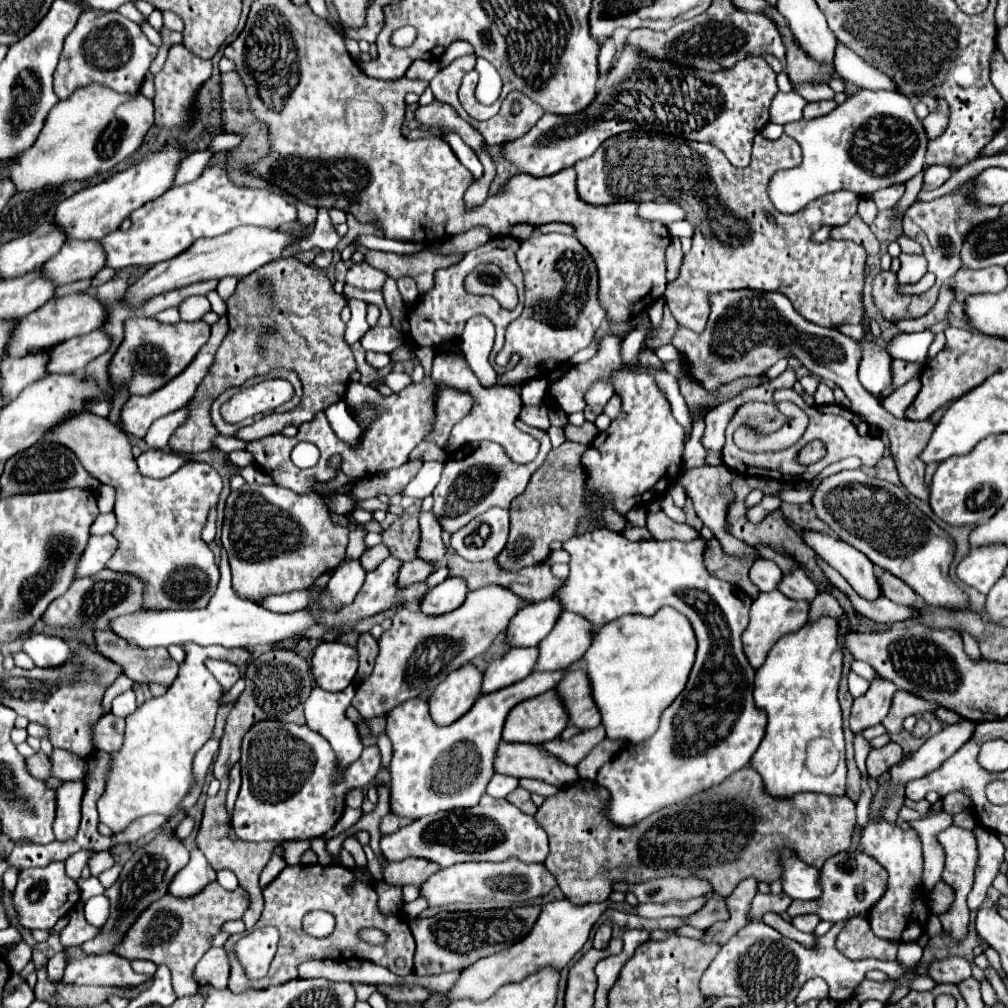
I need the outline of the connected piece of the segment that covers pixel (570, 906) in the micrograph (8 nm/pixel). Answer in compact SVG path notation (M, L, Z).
M567 899L543 903L541 915L533 925L531 933L519 943L495 955L479 959L475 965L463 969L457 985L449 991L449 1001L457 1001L461 997L473 997L473 1001L483 1001L489 999L489 995L493 995L493 991L497 991L501 985L523 981L527 975L537 973L537 969L543 969L545 965L557 965L557 967L567 965L573 959L573 955L585 945L599 917L613 905L615 903L609 899L603 903L587 903L587 905L575 905Z

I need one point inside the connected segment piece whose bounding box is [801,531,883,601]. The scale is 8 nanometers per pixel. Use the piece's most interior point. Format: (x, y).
(860, 573)

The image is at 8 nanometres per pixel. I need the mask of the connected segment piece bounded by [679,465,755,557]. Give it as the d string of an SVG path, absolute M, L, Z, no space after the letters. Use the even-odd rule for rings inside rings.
M719 465L719 467L713 467L713 469L701 469L701 467L695 467L695 469L689 469L685 467L683 473L681 473L681 485L685 485L685 491L687 495L693 499L693 505L695 505L695 511L699 515L699 519L711 527L713 535L719 539L721 547L729 553L729 555L735 555L735 557L749 557L753 555L753 547L751 545L745 545L743 541L737 541L733 539L729 533L725 533L725 515L727 515L727 509L731 507L731 501L735 499L733 495L733 489L731 489L731 483L733 479L737 477L737 473L733 469L727 469L727 465Z

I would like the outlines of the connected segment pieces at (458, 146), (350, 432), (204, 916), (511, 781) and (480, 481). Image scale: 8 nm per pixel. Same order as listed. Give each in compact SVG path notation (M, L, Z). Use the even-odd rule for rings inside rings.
M447 131L447 133L445 133L445 141L451 145L451 149L453 149L453 153L457 155L457 159L471 171L473 179L479 179L479 177L483 175L483 165L481 165L481 161L477 159L477 155L463 143L463 139L461 139L455 131Z
M345 401L333 403L329 409L325 409L325 413L327 413L327 419L329 419L335 435L341 441L345 441L347 445L357 447L359 439L361 439L361 427L357 425L357 421L353 419L353 415L349 413Z
M217 881L209 883L201 893L187 899L165 895L145 909L145 913L141 913L141 917L125 935L125 941L117 947L117 955L129 957L131 961L147 959L155 965L167 965L173 975L173 989L177 997L195 995L199 989L197 981L193 979L197 961L211 949L211 941L221 931L223 923L241 919L247 909L249 893L243 887L227 891Z
M493 775L493 779L487 785L487 795L495 797L495 799L505 799L511 791L515 791L519 787L519 779L515 777L505 777L505 775Z
M517 421L517 427L529 429L529 433L533 437L537 437L537 441L541 443L539 455L531 463L525 463L525 465L513 463L507 457L507 453L503 451L503 447L493 441L479 441L471 449L469 449L469 445L463 445L461 449L457 449L455 453L451 453L447 457L441 481L433 491L433 499L435 499L433 513L441 521L441 527L445 531L449 531L449 533L459 531L471 519L485 513L485 509L491 509L491 507L505 507L507 509L511 505L511 501L525 491L533 471L545 461L547 453L551 451L551 443L549 443L549 435L541 429L529 427L523 421Z

